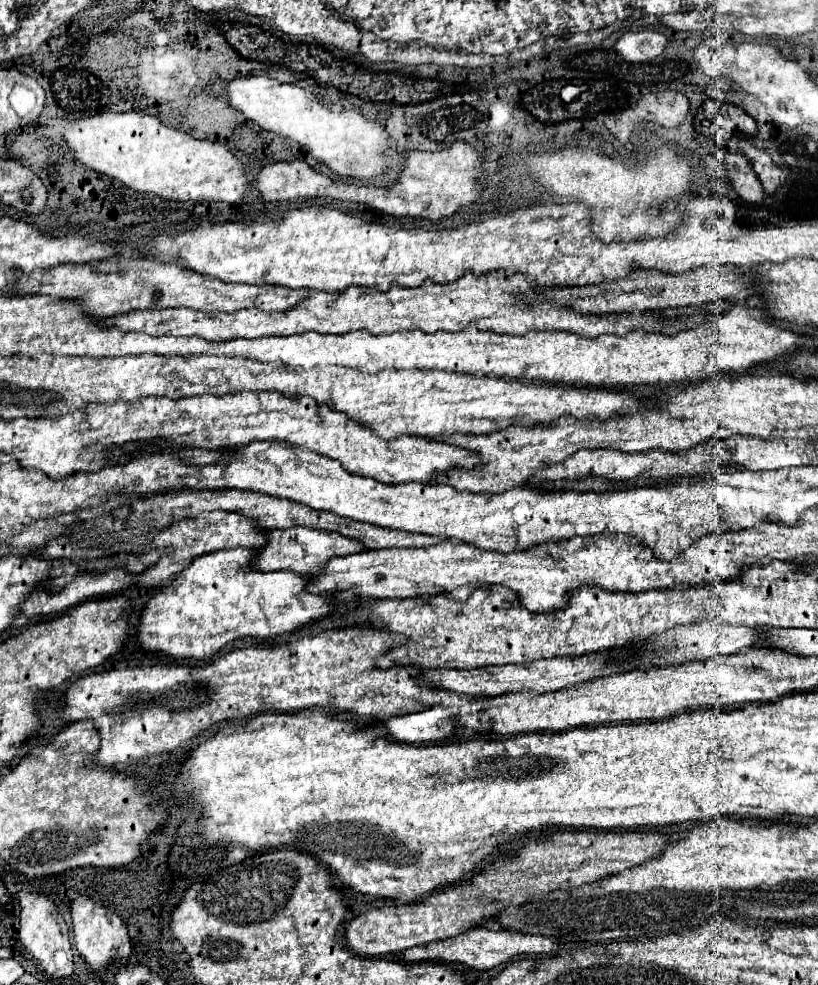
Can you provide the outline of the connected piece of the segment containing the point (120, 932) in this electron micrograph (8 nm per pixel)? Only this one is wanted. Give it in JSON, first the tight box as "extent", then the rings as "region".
{"extent":[72,894,130,968],"region":[[[76,894],[72,902],[72,930],[74,930],[74,944],[80,956],[94,968],[106,968],[110,962],[128,962],[130,956],[130,938],[126,922],[108,906],[92,900],[88,894]]]}

